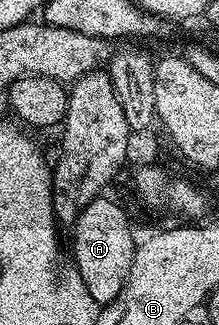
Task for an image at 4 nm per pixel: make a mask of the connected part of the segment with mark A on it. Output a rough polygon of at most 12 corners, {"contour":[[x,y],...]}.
{"contour":[[91,200],[71,227],[76,274],[108,306],[131,272],[129,214]]}

